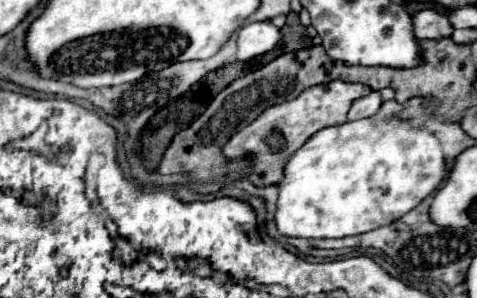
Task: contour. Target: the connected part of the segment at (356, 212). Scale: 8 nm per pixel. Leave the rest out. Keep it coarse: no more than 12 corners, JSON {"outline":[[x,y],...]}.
{"outline":[[367,117],[285,165],[275,225],[329,239],[383,227],[445,177],[423,127]]}

